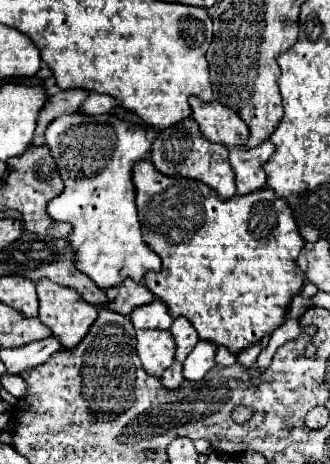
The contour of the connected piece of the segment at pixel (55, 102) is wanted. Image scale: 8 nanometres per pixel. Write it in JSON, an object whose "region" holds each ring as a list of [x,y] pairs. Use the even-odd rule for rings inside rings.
{"region":[[[70,89],[70,91],[58,91],[56,95],[50,95],[46,99],[46,105],[42,107],[38,121],[36,121],[36,131],[34,131],[34,139],[32,139],[32,147],[42,145],[44,143],[44,131],[48,127],[48,121],[52,121],[54,117],[60,117],[64,113],[74,113],[74,109],[78,109],[82,105],[82,101],[88,97],[88,91],[82,89]]]}

